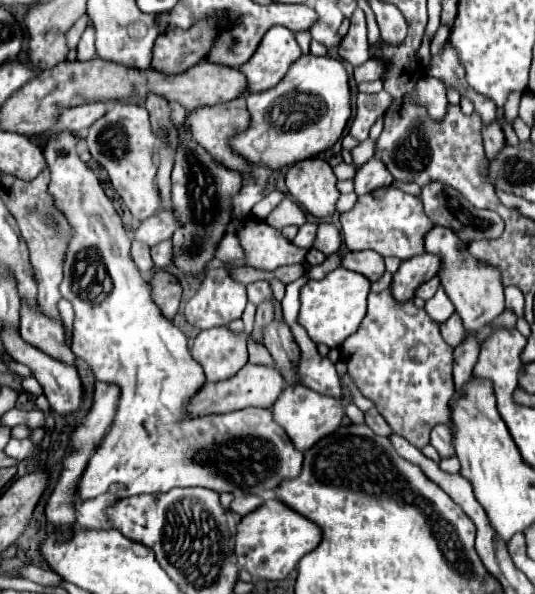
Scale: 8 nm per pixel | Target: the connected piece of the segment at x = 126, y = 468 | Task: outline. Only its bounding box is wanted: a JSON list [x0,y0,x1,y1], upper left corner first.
[43,131,303,503]

